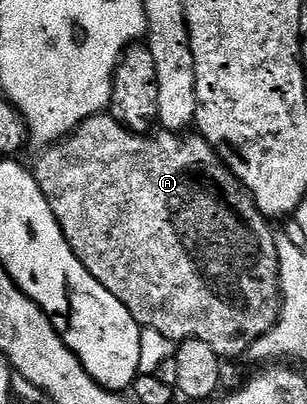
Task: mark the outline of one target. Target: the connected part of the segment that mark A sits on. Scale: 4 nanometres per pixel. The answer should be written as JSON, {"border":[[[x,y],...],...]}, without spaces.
{"border":[[[109,115],[90,117],[82,121],[73,132],[68,133],[61,141],[48,145],[33,164],[33,172],[37,183],[41,187],[41,195],[49,199],[49,207],[77,259],[109,291],[109,295],[117,295],[121,303],[133,315],[135,322],[141,327],[161,331],[173,342],[201,339],[201,343],[209,343],[213,351],[221,359],[227,357],[240,357],[257,343],[278,321],[281,294],[279,286],[279,259],[276,245],[277,233],[270,229],[268,218],[255,206],[250,193],[244,191],[239,180],[233,176],[223,164],[219,156],[213,151],[211,144],[201,136],[180,136],[178,133],[155,131],[150,135],[141,133],[128,133],[121,123],[117,123]]]}

